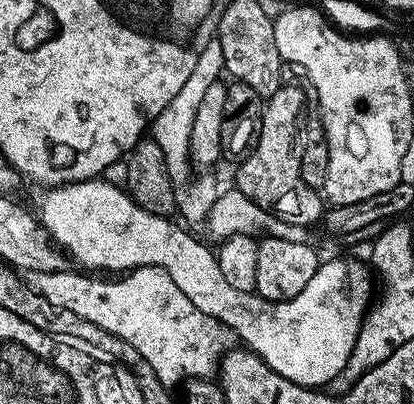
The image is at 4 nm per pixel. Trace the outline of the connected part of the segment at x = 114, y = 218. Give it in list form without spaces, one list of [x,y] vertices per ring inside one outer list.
[[[96,177],[83,182],[70,182],[66,186],[56,186],[47,189],[43,194],[46,195],[43,196],[38,210],[36,209],[41,229],[52,239],[53,245],[65,251],[73,261],[75,258],[80,264],[79,267],[90,272],[102,272],[98,270],[129,272],[136,270],[138,266],[158,266],[166,271],[196,308],[232,329],[237,341],[243,347],[253,350],[265,362],[266,369],[284,376],[284,380],[294,382],[298,386],[329,387],[348,364],[350,353],[353,352],[357,342],[362,319],[372,302],[372,296],[370,300],[372,274],[365,261],[353,262],[350,258],[323,261],[318,267],[316,276],[312,276],[312,280],[304,284],[304,292],[300,292],[300,296],[283,302],[269,302],[253,290],[240,292],[240,288],[232,288],[232,284],[228,284],[227,278],[220,272],[218,255],[213,249],[209,250],[200,239],[193,238],[188,231],[178,230],[177,224],[170,222],[174,220],[169,217],[140,208],[140,204],[133,202],[121,185]]]

